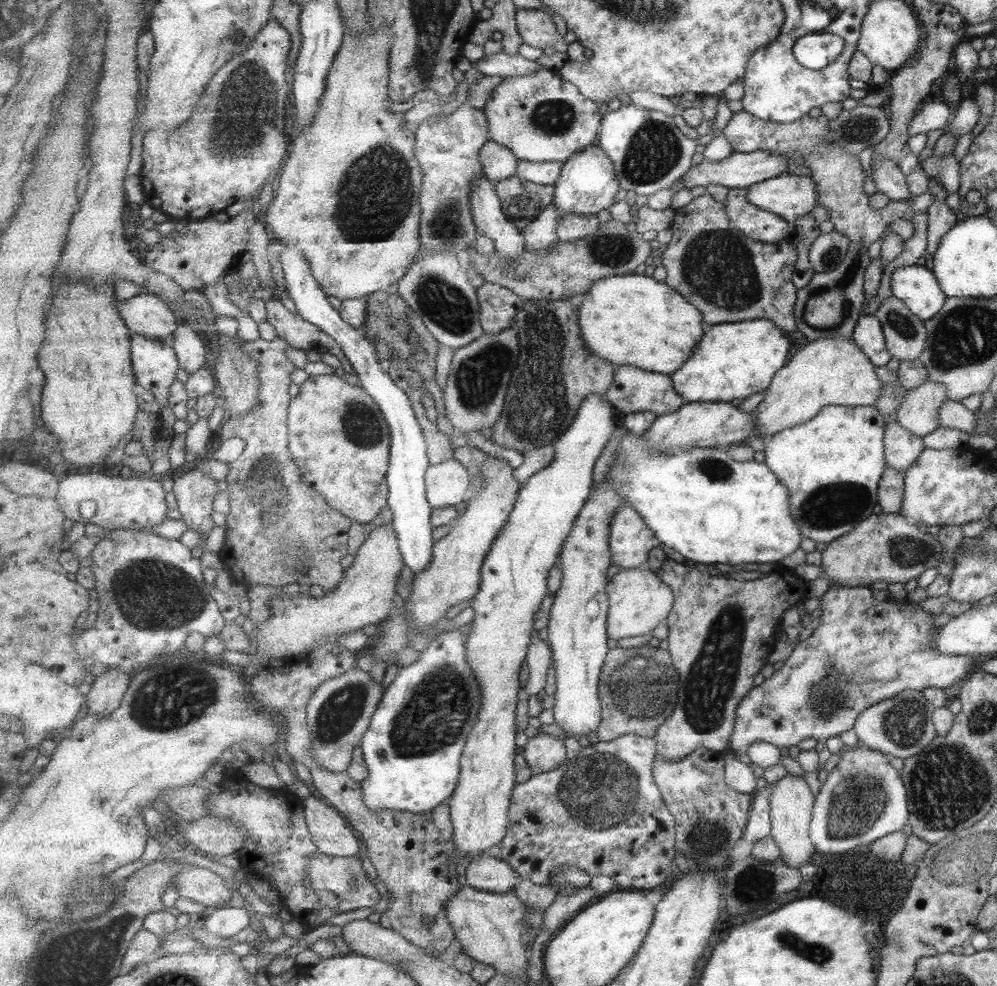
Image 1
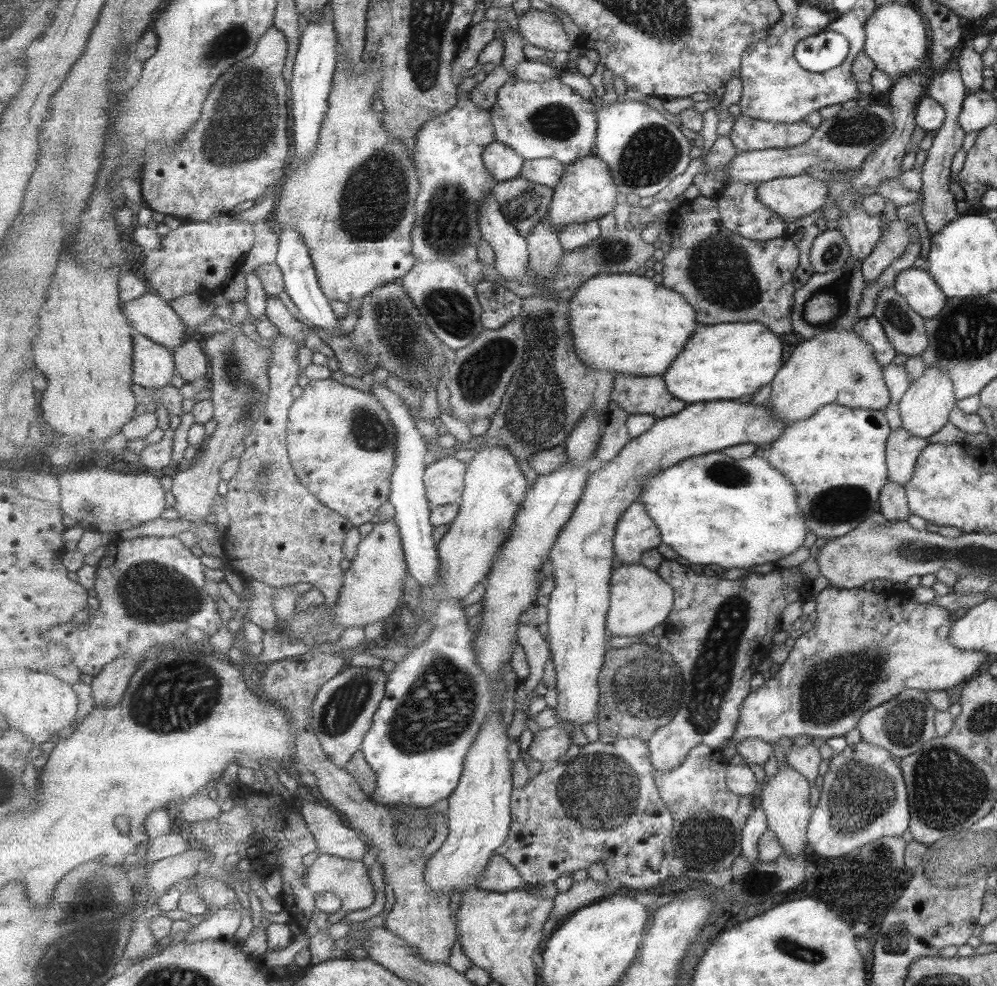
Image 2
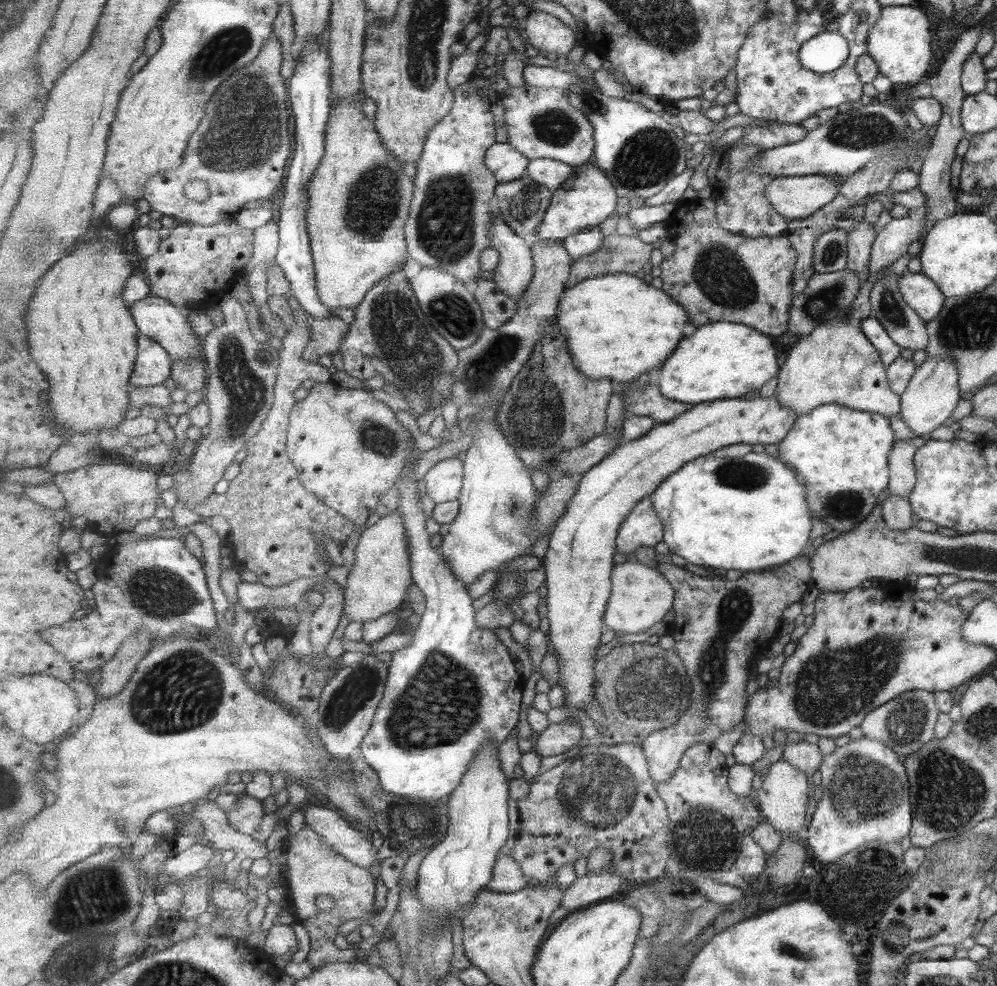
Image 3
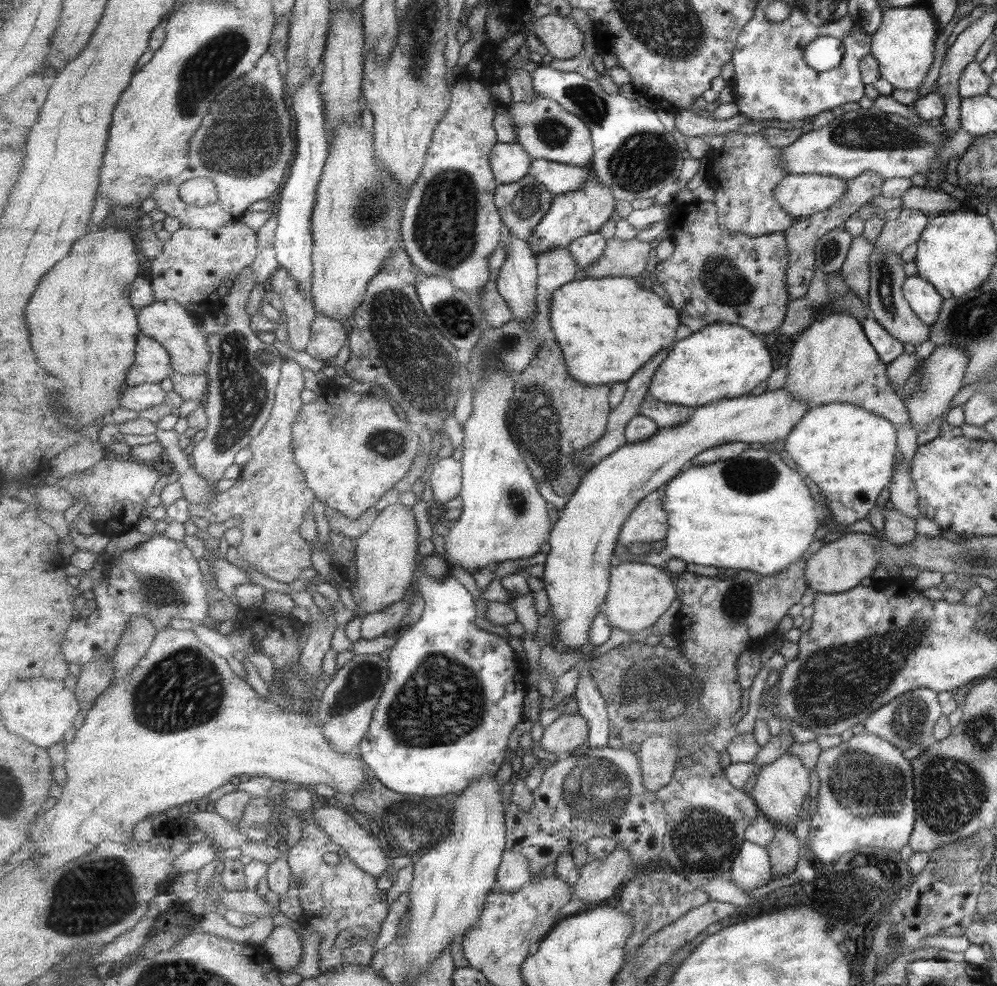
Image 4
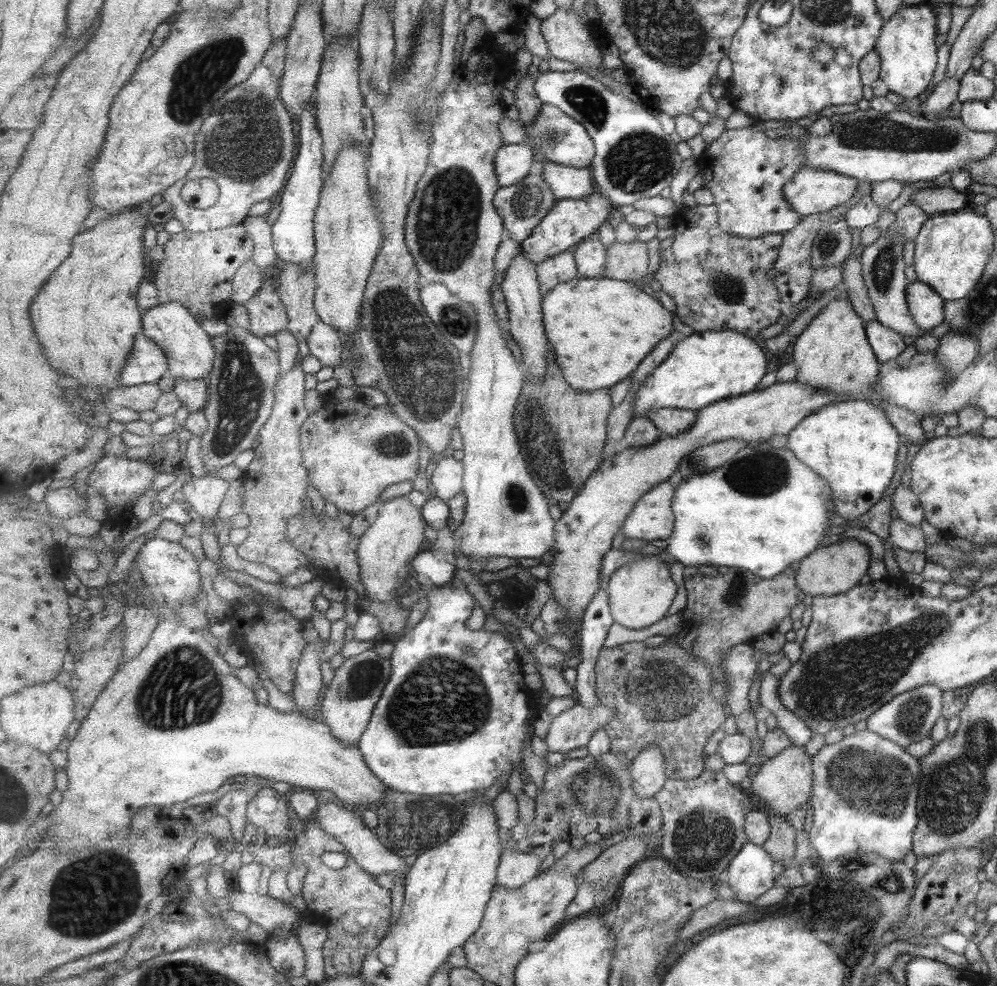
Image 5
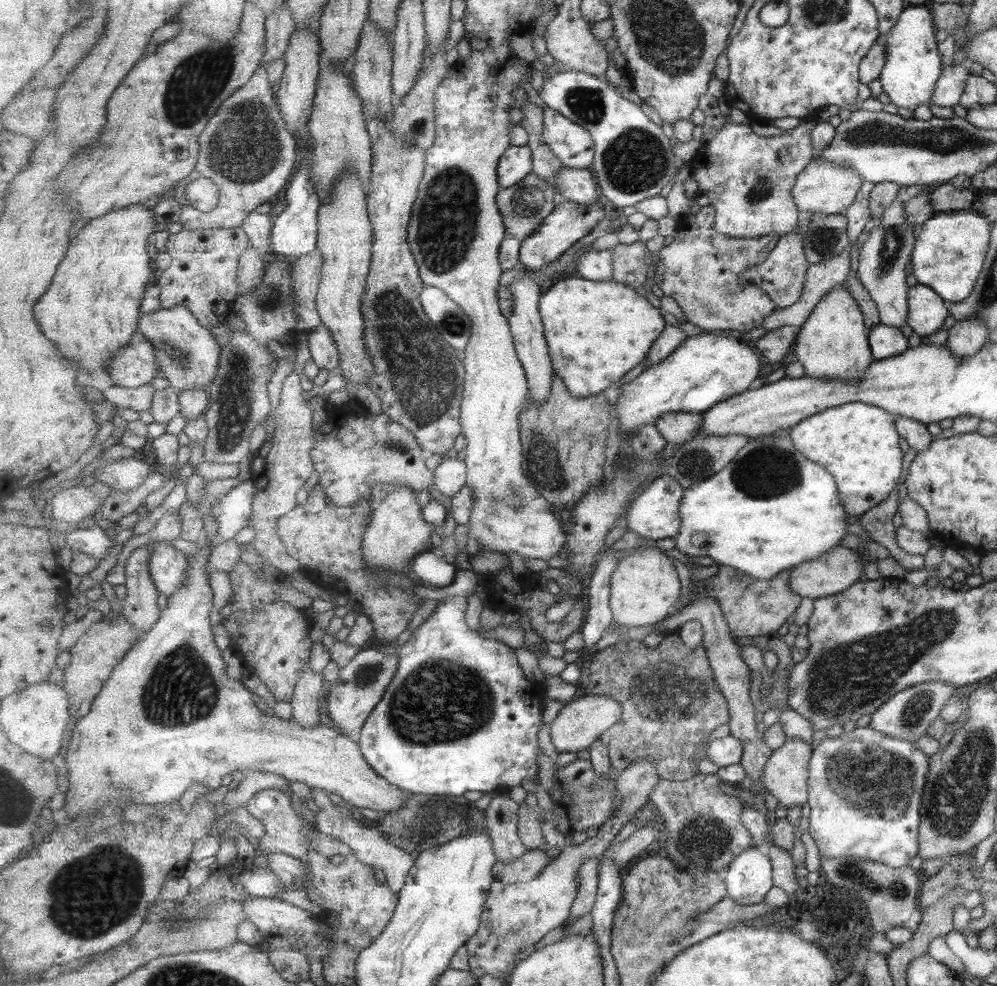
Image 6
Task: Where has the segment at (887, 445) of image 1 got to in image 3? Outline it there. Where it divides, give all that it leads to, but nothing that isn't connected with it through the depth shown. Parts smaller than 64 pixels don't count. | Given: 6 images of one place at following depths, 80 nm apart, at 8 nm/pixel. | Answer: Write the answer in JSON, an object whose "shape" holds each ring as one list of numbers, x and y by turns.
{"shape":[[929,435,911,440,898,440,888,454,889,494,908,498,909,491,915,484,916,474,913,462,915,451,931,438]]}

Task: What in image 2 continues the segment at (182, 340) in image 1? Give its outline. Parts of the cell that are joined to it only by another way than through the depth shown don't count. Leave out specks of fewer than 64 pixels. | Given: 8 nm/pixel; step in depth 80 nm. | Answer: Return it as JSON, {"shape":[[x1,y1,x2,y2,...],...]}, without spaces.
{"shape":[[190,331,185,336,185,342,174,352,176,356,176,373,187,383,204,377,209,372,209,357,203,352,201,344,191,338]]}

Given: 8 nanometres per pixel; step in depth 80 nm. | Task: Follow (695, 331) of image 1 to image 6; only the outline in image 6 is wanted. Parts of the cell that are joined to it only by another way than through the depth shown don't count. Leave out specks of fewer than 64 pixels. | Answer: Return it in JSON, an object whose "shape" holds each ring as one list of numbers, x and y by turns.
{"shape":[[579,276,561,280,544,290,540,311,555,372,581,398,616,386,629,370,649,358,656,340,668,328,660,308,614,278,591,281]]}

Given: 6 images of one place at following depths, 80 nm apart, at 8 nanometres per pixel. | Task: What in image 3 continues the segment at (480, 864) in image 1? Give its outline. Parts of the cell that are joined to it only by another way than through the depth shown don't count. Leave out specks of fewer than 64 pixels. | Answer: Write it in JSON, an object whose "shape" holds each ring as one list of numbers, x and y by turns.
{"shape":[[501,853,494,866,492,880,485,885,487,891,516,893,527,888,528,878,512,856]]}

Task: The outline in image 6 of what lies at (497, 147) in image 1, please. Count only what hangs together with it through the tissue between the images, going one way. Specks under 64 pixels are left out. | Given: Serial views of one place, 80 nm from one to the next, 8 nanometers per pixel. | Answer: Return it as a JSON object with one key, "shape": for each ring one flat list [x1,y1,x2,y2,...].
{"shape":[[511,145,505,150,499,165,500,186,502,189,516,186,533,173,534,162,531,147]]}

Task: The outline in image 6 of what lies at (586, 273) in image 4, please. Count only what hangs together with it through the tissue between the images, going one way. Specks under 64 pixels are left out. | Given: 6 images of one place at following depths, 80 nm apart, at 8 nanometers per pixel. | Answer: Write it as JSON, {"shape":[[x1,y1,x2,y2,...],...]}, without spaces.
{"shape":[[640,240,630,245,619,242,612,248,614,279,627,283,630,287,647,287,651,281,647,277,649,253,647,246]]}

